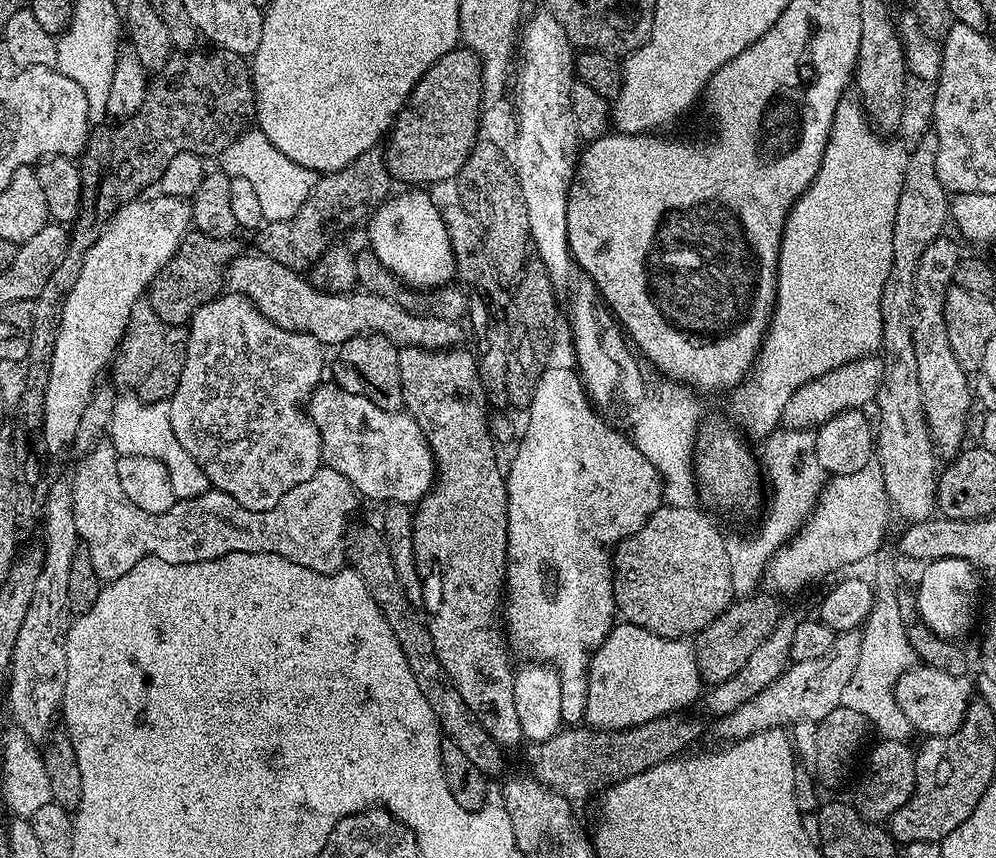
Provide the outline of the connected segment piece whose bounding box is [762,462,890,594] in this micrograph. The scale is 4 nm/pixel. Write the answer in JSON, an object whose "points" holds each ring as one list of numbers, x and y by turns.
{"points":[[870,462,862,466,862,470,854,470,854,474,832,476,821,488,816,507,811,516,804,522,804,527,791,537,783,546,777,547,774,555,768,560,762,572,763,583,768,583,773,593,796,592,807,584,823,578,827,572,836,574,840,567,856,563,879,551,885,543,884,531,888,528,890,505,886,494,886,484,882,482,880,465]]}

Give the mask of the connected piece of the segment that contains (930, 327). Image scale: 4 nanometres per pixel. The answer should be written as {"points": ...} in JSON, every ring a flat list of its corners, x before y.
{"points":[[941,234,926,246,922,254,922,262,918,262,918,274,914,274,914,354,918,357,918,390,922,398,924,421,928,424,928,435,937,453,961,451,965,443,964,431,968,428,968,411,974,406,973,385,970,383,969,373,962,366,958,366,958,358,954,358,954,350,950,350,950,338,946,338,946,318,944,317,944,303,948,289,954,284,954,270,962,258,962,251,948,234]]}

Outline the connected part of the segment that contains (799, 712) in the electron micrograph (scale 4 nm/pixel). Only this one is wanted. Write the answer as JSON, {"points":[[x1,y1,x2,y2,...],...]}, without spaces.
{"points":[[859,631,841,632,830,650,822,654,822,658,789,663,788,670,770,682,762,694,750,698,750,702,738,706,738,710,715,721,717,738,720,742,735,742,771,728,784,728,808,721,818,722,826,718,830,710,842,705,842,694,846,691,850,678,854,678,854,666,858,666,861,646,862,635]]}

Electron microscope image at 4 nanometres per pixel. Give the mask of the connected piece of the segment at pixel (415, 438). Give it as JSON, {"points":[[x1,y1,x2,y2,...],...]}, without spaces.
{"points":[[322,382,314,389,306,411,320,435,323,463,338,470,363,499,415,506,432,488,436,459,418,422,407,412,382,410,370,398,350,394,334,382]]}

